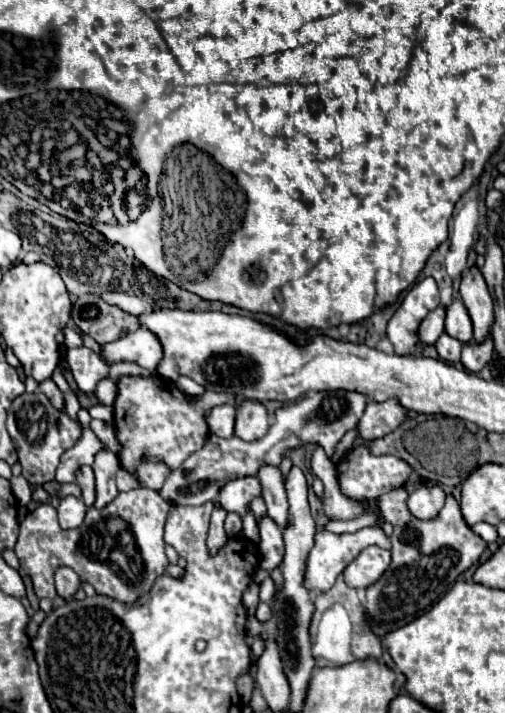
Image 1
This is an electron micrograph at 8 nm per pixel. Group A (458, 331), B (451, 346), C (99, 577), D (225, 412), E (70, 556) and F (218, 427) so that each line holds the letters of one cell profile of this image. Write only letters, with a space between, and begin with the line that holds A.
A
B
C E
D F

